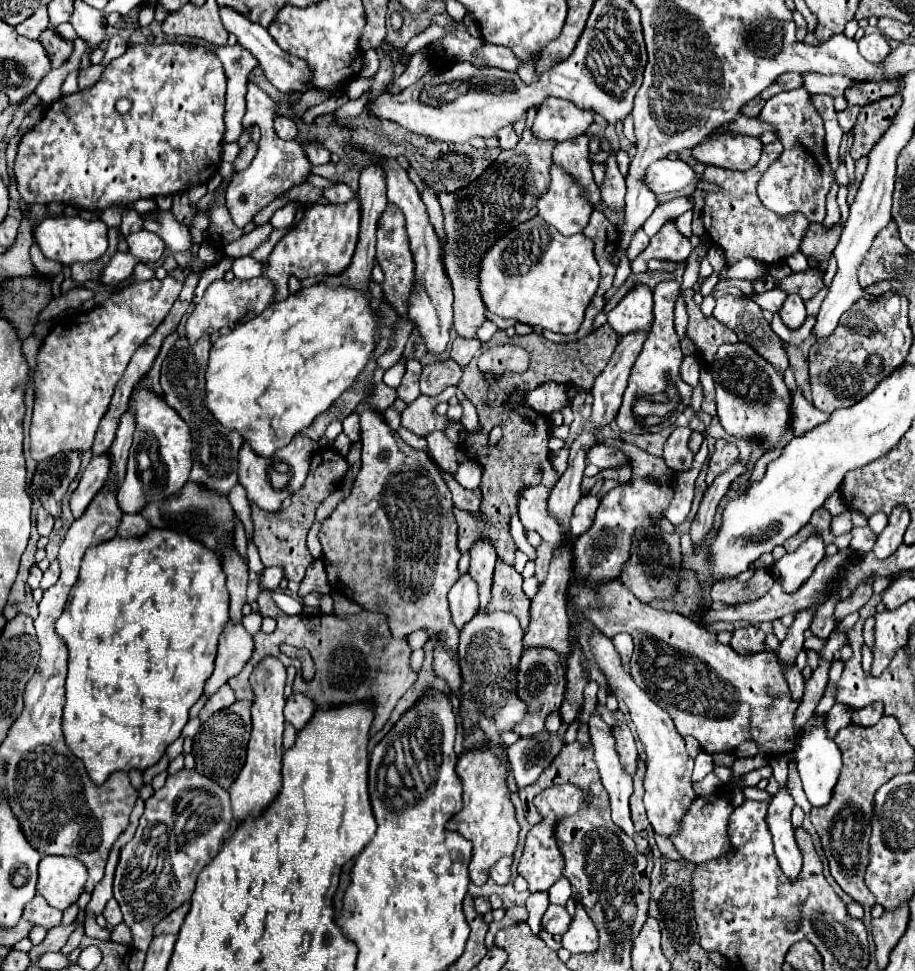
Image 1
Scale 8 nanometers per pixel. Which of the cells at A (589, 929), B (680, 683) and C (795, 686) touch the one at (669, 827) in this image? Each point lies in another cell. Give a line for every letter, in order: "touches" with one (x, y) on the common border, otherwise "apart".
A: apart
B: touches (656, 703)
C: apart

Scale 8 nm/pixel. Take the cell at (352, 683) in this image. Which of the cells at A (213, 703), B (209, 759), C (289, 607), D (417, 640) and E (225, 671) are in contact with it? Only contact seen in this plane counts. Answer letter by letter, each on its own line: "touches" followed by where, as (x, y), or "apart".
A: touches (233, 690)
B: touches (243, 700)
C: touches (280, 607)
D: touches (408, 644)
E: touches (246, 662)

